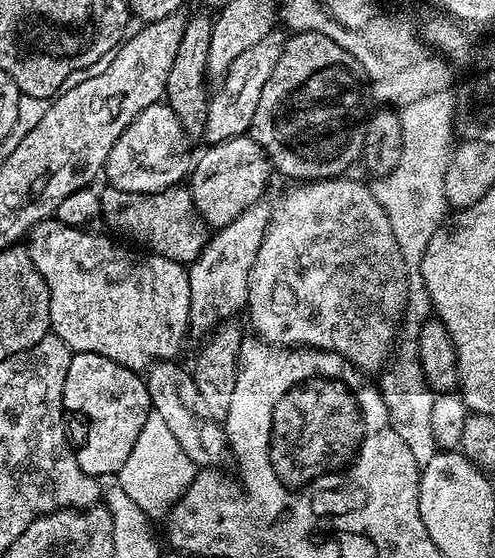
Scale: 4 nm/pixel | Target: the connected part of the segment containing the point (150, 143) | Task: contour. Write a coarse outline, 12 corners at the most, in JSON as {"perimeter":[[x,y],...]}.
{"perimeter":[[148,105],[108,154],[105,182],[128,193],[179,186],[184,132]]}

